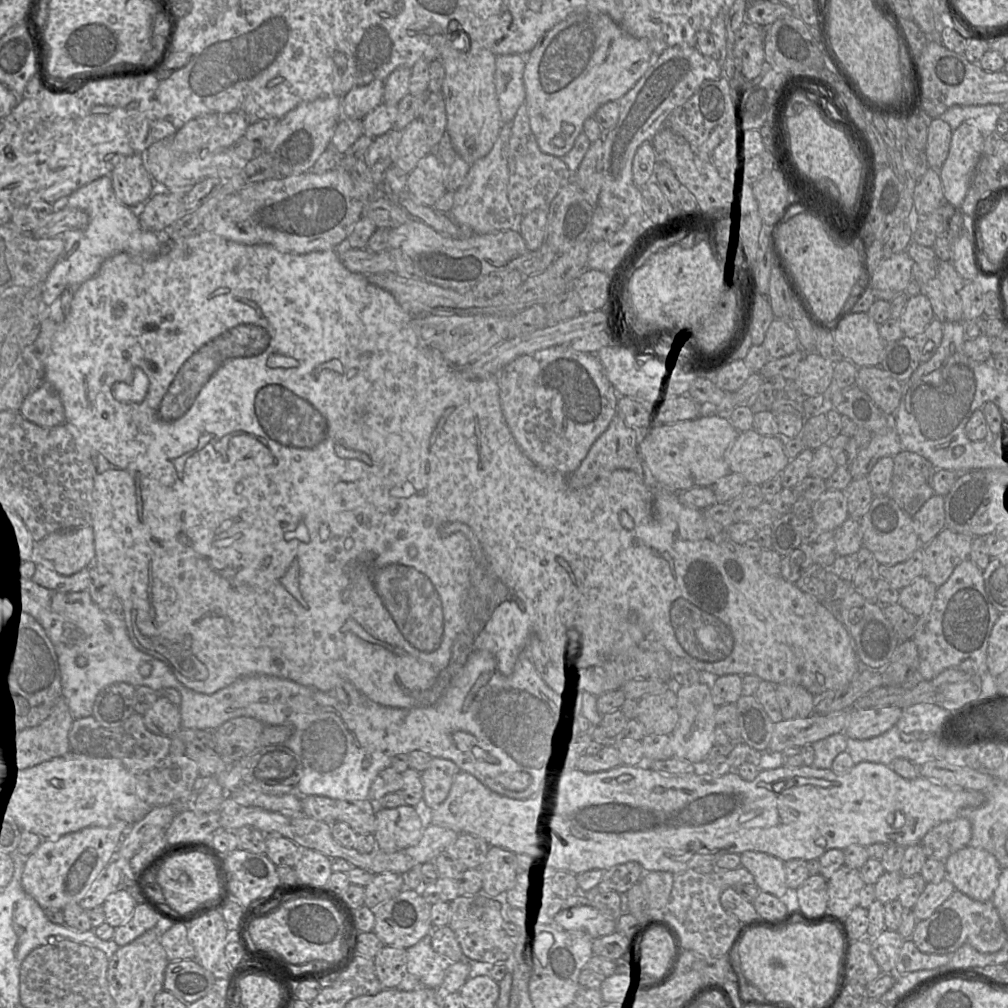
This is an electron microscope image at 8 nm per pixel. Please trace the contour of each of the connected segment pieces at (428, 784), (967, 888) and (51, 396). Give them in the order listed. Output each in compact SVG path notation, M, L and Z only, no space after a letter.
M431 758L428 767L421 772L423 800L421 806L432 810L447 797L454 776L459 772L458 766L448 759Z
M970 845L951 854L945 861L946 878L950 881L956 891L962 892L973 900L979 902L990 902L998 886L1001 866L996 858L982 848Z
M45 383L26 397L19 412L26 420L42 428L57 427L66 420L60 396Z

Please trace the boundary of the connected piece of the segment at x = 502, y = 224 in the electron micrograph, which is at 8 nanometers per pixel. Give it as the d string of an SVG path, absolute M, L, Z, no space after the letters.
M504 125L492 150L483 158L470 165L462 185L453 192L454 201L451 215L461 225L478 234L489 234L501 230L517 230L518 216L515 214L507 195L509 166L507 146L510 128Z

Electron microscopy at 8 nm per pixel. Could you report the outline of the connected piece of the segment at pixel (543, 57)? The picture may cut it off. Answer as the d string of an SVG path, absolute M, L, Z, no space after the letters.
M573 14L545 33L525 56L523 75L531 130L543 153L562 158L583 133L584 123L605 103L618 101L654 60L647 40L627 33L609 15Z

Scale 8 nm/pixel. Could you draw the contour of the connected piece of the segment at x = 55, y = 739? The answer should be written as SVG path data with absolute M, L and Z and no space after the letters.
M60 697L50 715L36 726L19 730L5 747L11 771L21 771L70 752L69 731L74 718L64 697Z

